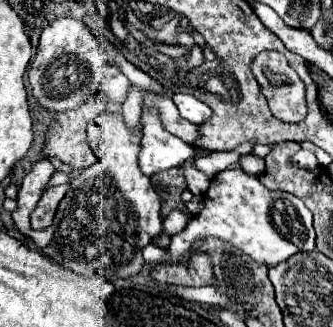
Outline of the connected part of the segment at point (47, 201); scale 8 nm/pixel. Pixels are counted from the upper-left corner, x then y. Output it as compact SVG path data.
M62 184L62 186L54 186L54 188L50 188L48 192L42 194L38 206L30 214L32 230L44 230L44 228L48 228L52 224L52 218L54 218L54 212L58 208L58 202L64 198L66 190L68 190L68 184Z

